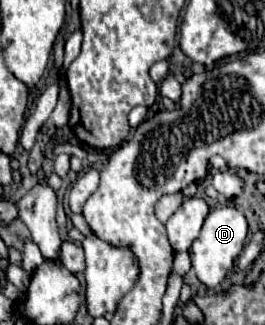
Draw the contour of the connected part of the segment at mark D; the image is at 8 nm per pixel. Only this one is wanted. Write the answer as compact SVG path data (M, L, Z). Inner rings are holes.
M221 206L209 212L201 228L201 234L197 236L197 244L193 242L189 248L191 264L193 264L193 270L197 272L197 278L205 286L215 288L233 268L235 258L241 254L245 246L245 238L247 238L247 220L235 206Z

